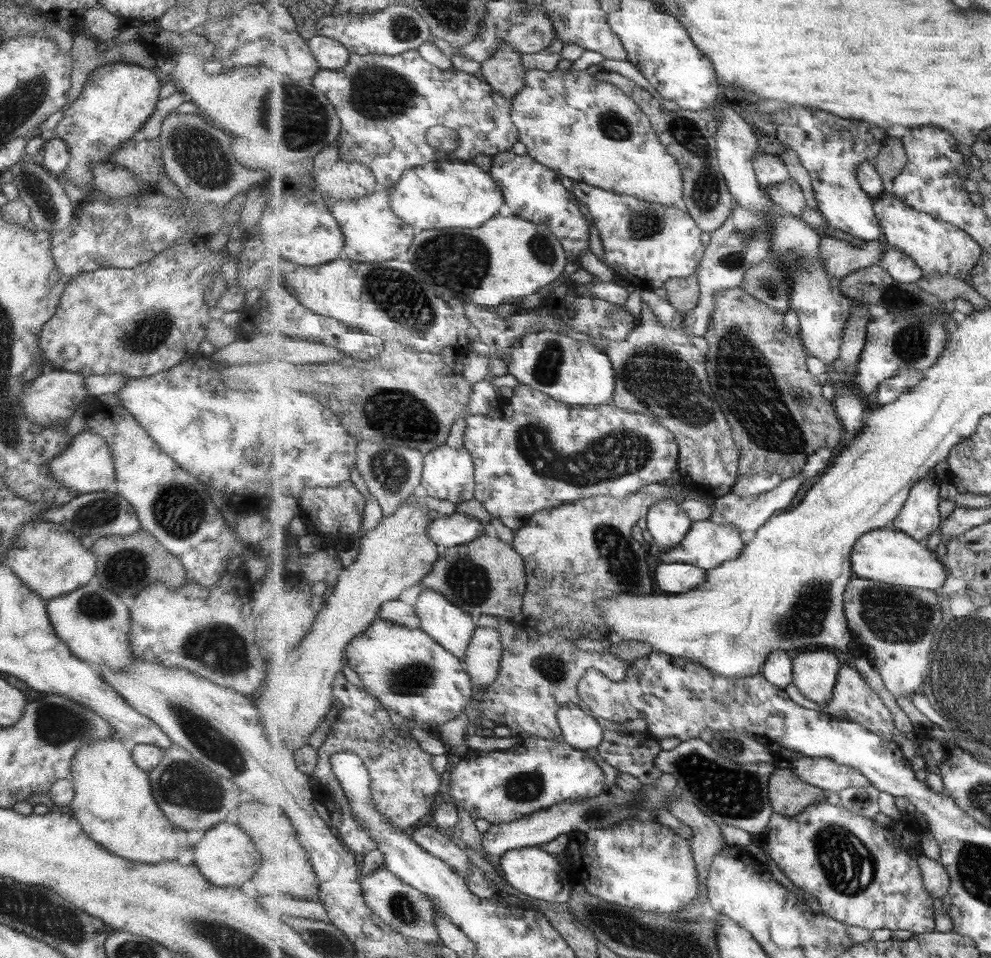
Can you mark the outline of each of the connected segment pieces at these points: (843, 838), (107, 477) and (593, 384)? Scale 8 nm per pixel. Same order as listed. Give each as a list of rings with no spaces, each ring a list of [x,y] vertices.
[[[817,802],[793,817],[775,812],[766,830],[751,837],[756,844],[762,844],[761,848],[787,878],[818,900],[823,912],[831,918],[872,932],[880,929],[906,930],[914,935],[937,932],[934,897],[924,885],[918,860],[902,846],[893,844],[886,837],[886,826],[877,821],[854,814],[842,805]]]
[[[83,430],[77,433],[69,442],[69,446],[61,454],[54,456],[46,467],[50,477],[68,488],[70,492],[79,495],[97,492],[103,490],[107,485],[113,486],[114,472],[110,455],[109,447],[105,445],[103,438]]]
[[[535,332],[524,336],[510,355],[508,373],[523,385],[546,392],[570,406],[614,404],[617,374],[612,360],[598,346],[573,340],[563,333]]]

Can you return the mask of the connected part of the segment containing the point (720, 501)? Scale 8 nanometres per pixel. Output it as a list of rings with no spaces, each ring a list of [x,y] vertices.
[[[800,473],[797,476],[783,480],[782,483],[771,492],[756,494],[750,497],[744,497],[743,495],[737,495],[735,492],[726,494],[724,497],[719,497],[714,500],[716,503],[715,510],[710,516],[710,519],[717,524],[727,526],[731,524],[740,528],[741,532],[758,532],[758,530],[766,523],[770,521],[770,518],[776,514],[781,514],[783,511],[791,508],[795,496],[797,496],[797,490],[801,488],[801,484],[805,482],[804,476]]]

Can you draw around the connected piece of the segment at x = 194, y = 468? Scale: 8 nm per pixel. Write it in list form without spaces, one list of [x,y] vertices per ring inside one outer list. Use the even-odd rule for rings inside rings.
[[[186,357],[180,363],[172,366],[172,368],[147,377],[129,378],[127,382],[123,382],[123,386],[119,387],[115,394],[117,402],[122,406],[122,409],[133,417],[133,420],[153,440],[157,449],[161,450],[161,453],[169,455],[169,458],[172,458],[178,467],[192,474],[199,482],[206,486],[211,486],[213,490],[222,492],[222,494],[231,494],[232,492],[251,494],[252,492],[259,503],[267,497],[265,494],[287,494],[287,496],[295,496],[295,498],[299,499],[301,494],[304,493],[303,490],[317,488],[318,486],[341,486],[344,482],[351,480],[351,470],[353,470],[353,466],[356,466],[356,460],[358,459],[357,446],[359,446],[361,441],[354,438],[348,428],[342,423],[341,417],[328,406],[325,406],[325,403],[315,400],[315,398],[311,398],[307,394],[301,394],[301,391],[295,392],[295,390],[291,394],[287,394],[285,398],[259,398],[255,392],[231,392],[231,390],[227,390],[221,384],[218,372],[211,370],[211,368],[205,370],[205,368],[201,368],[201,365],[197,366],[193,361],[193,357]]]

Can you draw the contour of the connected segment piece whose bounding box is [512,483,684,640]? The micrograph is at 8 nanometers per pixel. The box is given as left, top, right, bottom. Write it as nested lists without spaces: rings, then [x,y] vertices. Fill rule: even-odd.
[[[653,483],[641,487],[625,498],[609,495],[590,496],[533,514],[526,525],[516,531],[512,543],[526,564],[528,586],[524,593],[522,613],[526,616],[527,625],[533,629],[537,628],[543,634],[552,630],[562,630],[562,633],[571,639],[603,640],[611,637],[613,632],[610,632],[603,615],[598,612],[596,602],[619,593],[655,593],[655,580],[649,572],[649,562],[645,562],[647,545],[633,538],[633,526],[637,526],[641,518],[646,518],[653,504],[667,497],[681,496],[683,493],[680,487]]]

